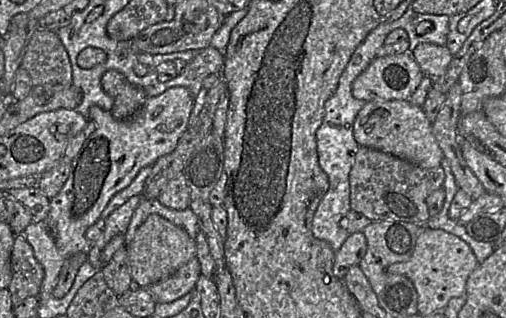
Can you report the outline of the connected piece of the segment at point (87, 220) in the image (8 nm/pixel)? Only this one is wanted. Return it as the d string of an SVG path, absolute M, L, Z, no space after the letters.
M176 86L163 93L148 98L142 108L131 118L118 120L110 110L97 105L91 106L88 119L95 123L95 130L72 159L71 169L65 184L56 196L50 199L49 215L44 221L32 222L22 234L31 245L35 258L44 269L44 279L38 295L39 302L43 297L51 295L60 274L64 260L78 252L88 253L92 243L86 237L87 229L99 218L113 196L126 188L138 172L152 164L161 156L171 153L179 139L188 128L188 120L193 109L194 99L185 87Z

